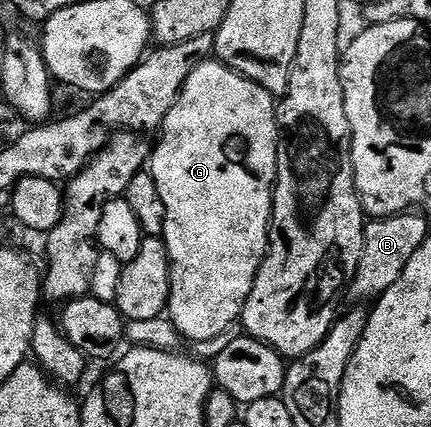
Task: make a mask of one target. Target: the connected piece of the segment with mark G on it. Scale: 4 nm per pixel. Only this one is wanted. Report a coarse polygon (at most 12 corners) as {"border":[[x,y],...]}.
{"border":[[208,58],[163,119],[169,319],[242,317],[271,230],[272,93]]}

